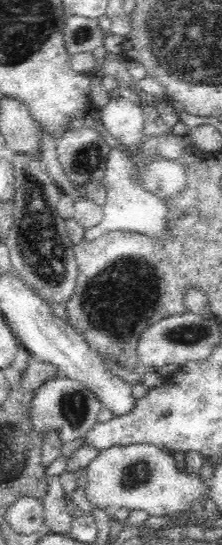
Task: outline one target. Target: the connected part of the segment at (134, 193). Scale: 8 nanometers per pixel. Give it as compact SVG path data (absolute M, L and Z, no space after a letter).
M109 147L109 159L107 159L107 171L105 179L101 179L103 187L107 189L107 203L103 205L103 221L91 229L85 231L83 243L91 243L101 239L103 235L109 235L111 231L127 231L127 233L141 233L153 239L167 239L169 233L169 209L163 201L159 201L155 195L147 193L137 181L135 181L135 165L127 159L127 155L115 147Z

